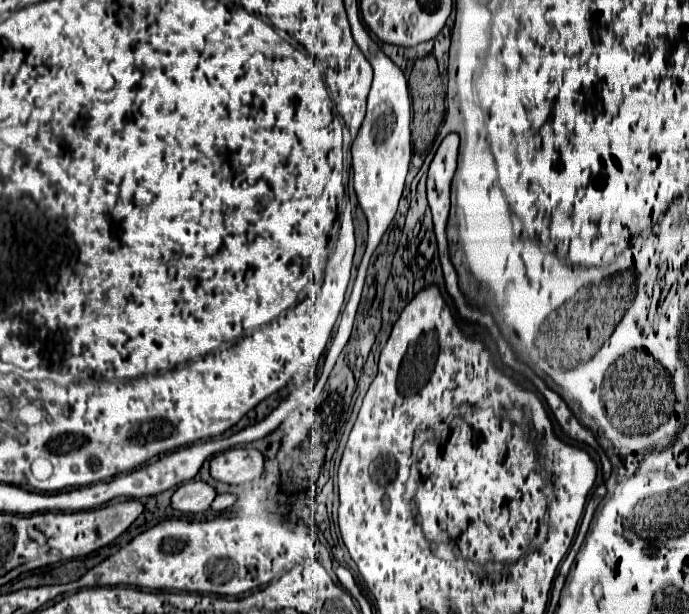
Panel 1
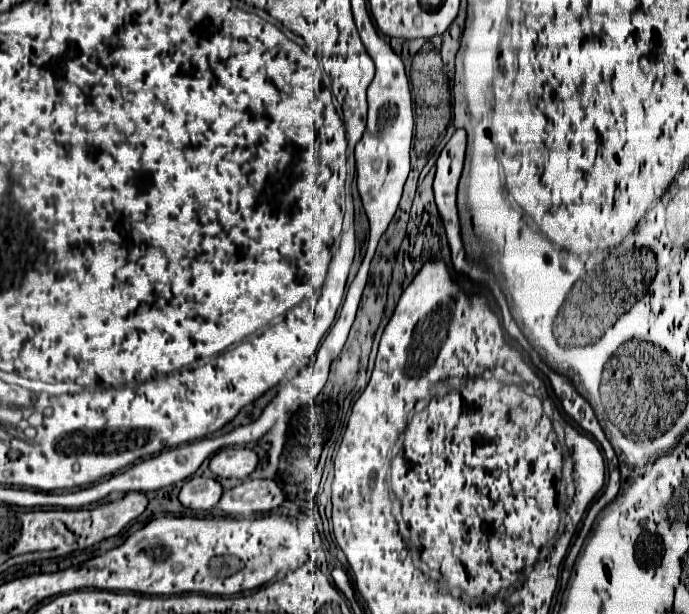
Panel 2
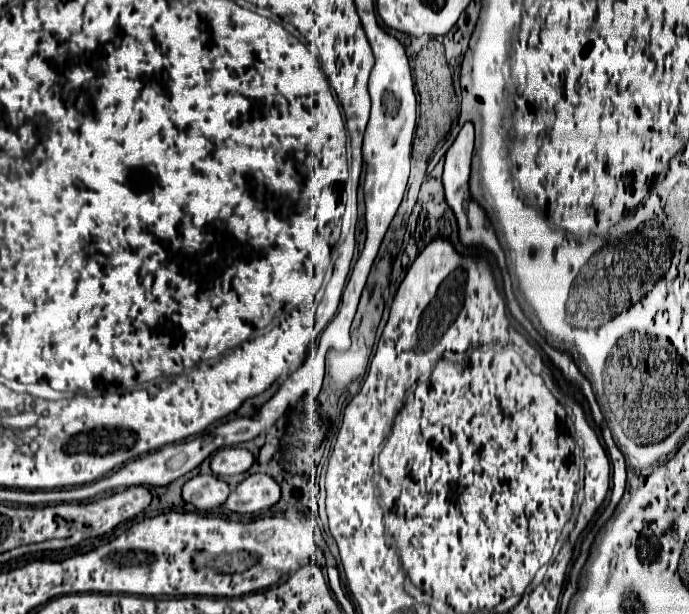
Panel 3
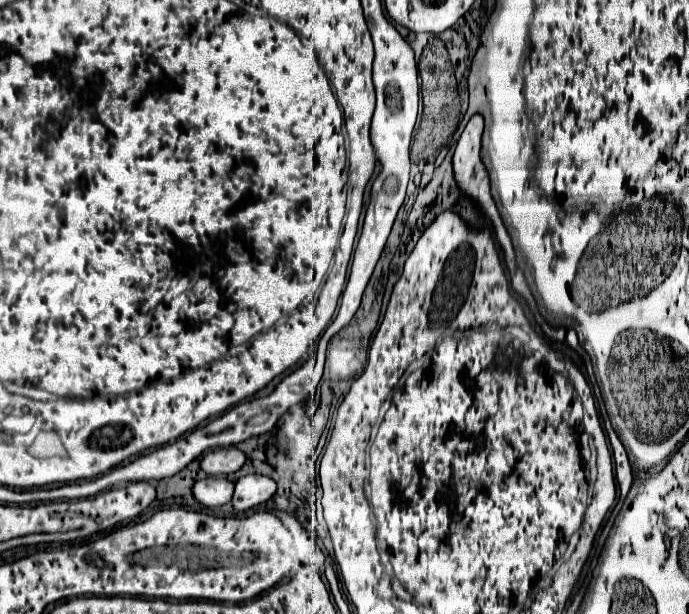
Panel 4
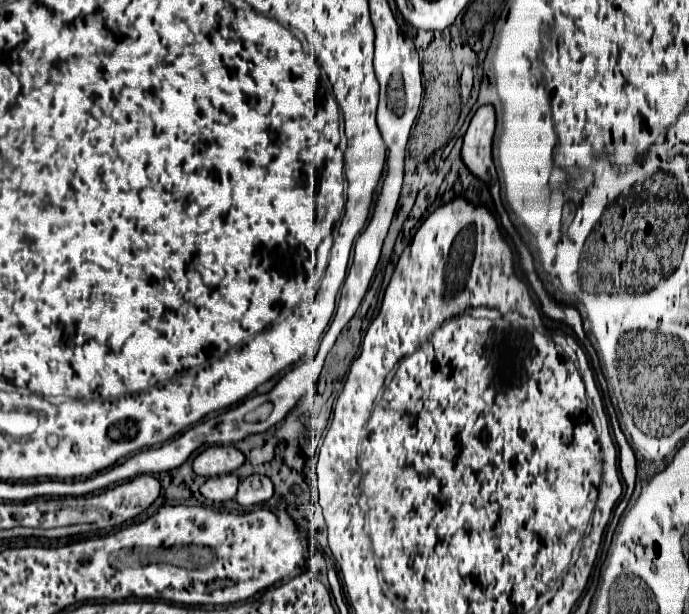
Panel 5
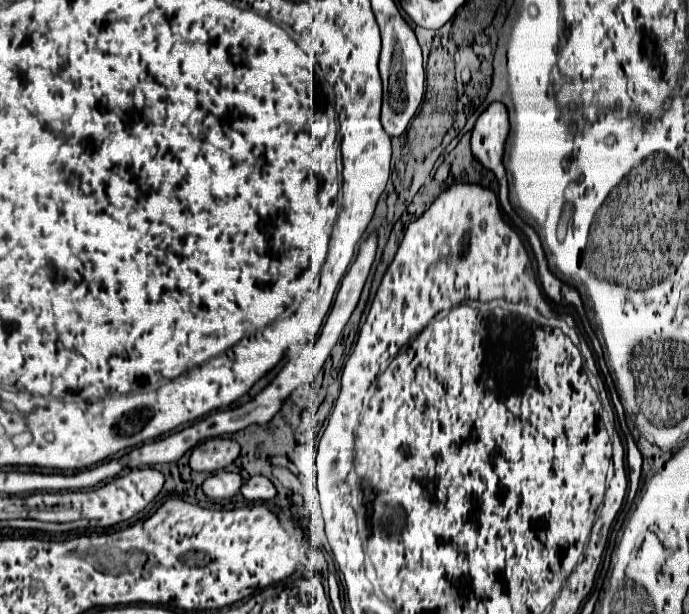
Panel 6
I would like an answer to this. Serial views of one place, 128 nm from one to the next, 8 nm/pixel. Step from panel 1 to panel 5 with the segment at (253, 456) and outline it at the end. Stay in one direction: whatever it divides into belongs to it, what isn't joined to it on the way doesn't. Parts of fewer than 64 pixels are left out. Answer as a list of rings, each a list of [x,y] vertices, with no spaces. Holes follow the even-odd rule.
[[[208,446],[194,458],[194,472],[198,476],[230,474],[244,464],[244,454],[234,446]]]

